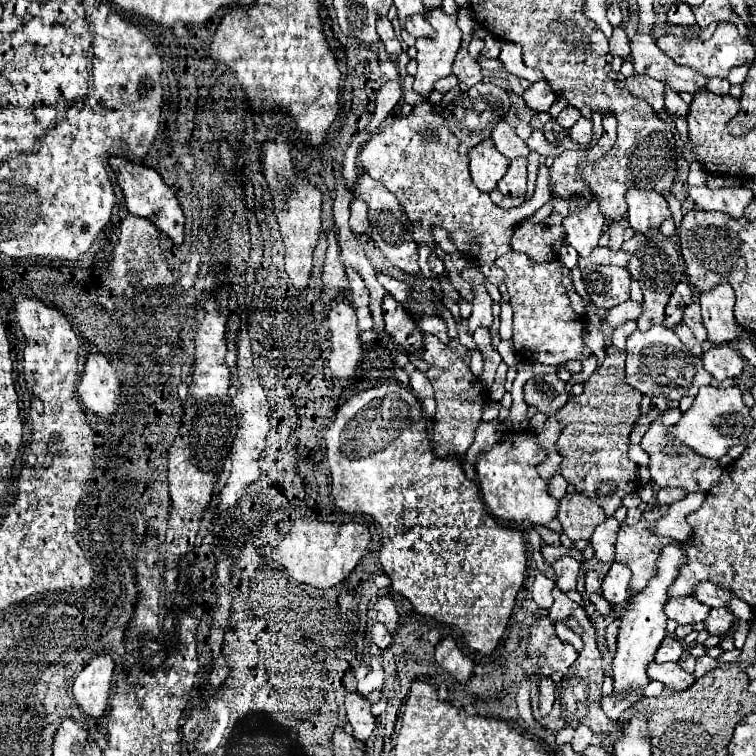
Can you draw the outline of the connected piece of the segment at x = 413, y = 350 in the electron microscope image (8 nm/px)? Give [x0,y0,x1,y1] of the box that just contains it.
[382,294,422,358]

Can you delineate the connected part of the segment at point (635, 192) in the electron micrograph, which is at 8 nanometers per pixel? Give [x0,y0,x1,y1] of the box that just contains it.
[626,188,670,234]

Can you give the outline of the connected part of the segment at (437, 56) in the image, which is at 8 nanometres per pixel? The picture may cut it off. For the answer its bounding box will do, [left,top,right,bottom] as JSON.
[414,8,462,98]

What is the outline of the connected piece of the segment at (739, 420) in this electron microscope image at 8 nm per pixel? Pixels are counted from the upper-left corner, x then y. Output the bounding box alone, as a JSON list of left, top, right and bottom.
[668,386,754,460]

